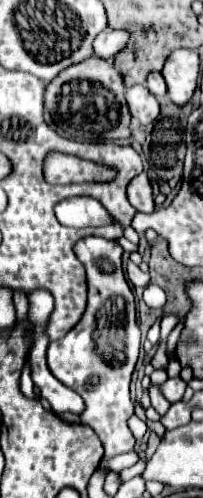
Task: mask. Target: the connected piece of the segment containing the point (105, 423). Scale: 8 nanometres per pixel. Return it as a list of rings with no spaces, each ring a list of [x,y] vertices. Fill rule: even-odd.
[[[83,238],[75,246],[89,278],[87,308],[75,328],[47,348],[49,370],[65,386],[73,388],[87,404],[81,422],[91,426],[105,446],[105,456],[123,454],[135,448],[135,438],[127,426],[133,414],[129,382],[139,356],[141,330],[135,320],[133,292],[121,270],[123,248],[115,240]]]

